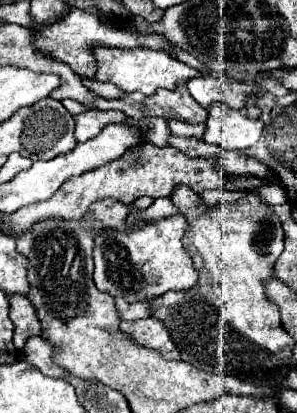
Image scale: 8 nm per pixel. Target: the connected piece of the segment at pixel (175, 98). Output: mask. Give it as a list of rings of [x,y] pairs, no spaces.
[[[179,84],[175,90],[157,90],[153,96],[145,96],[139,92],[125,94],[121,100],[105,100],[101,96],[95,96],[93,106],[99,110],[121,110],[125,116],[131,118],[161,116],[165,120],[181,120],[189,124],[207,122],[207,110],[195,104],[185,84]]]

